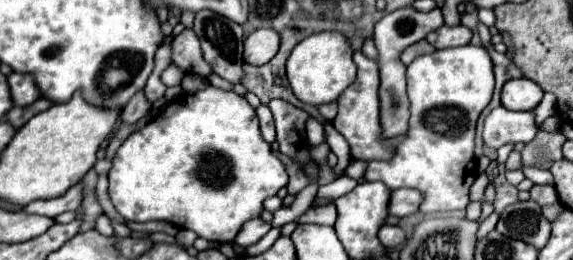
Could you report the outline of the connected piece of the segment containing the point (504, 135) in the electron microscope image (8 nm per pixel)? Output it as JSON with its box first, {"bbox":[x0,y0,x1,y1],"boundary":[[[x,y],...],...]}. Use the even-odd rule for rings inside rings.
{"bbox":[483,106,539,148],"boundary":[[[497,106],[489,112],[483,126],[483,142],[489,148],[501,148],[503,144],[531,142],[539,132],[533,112],[511,112]]]}

